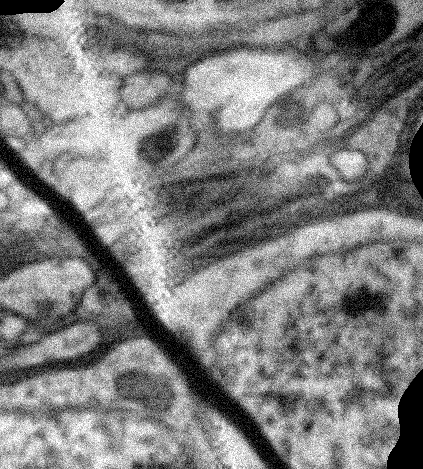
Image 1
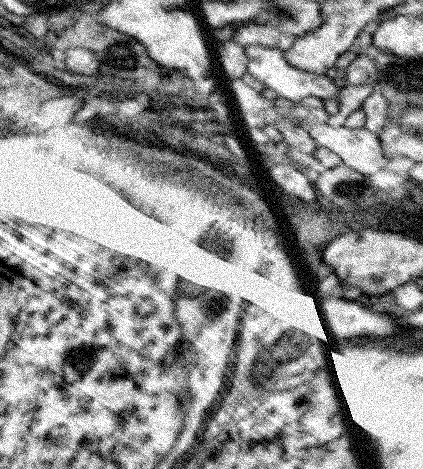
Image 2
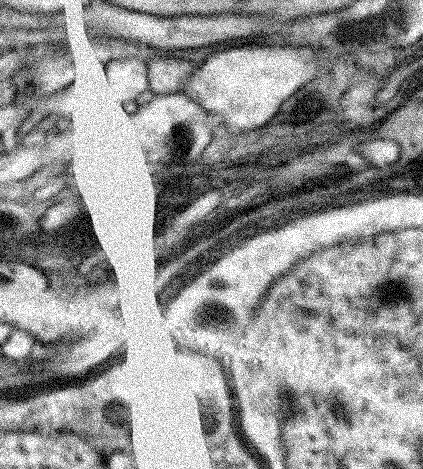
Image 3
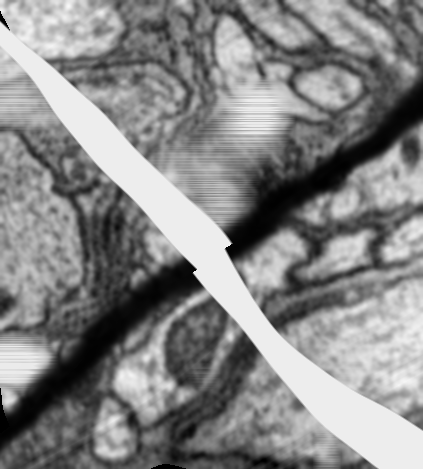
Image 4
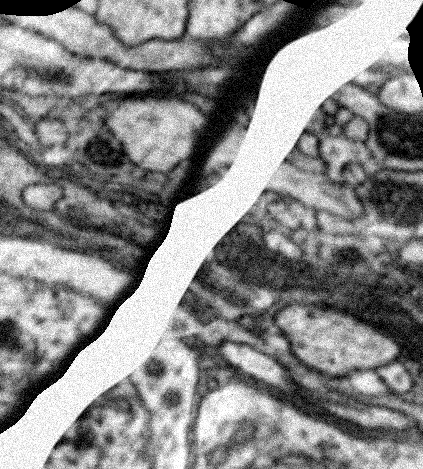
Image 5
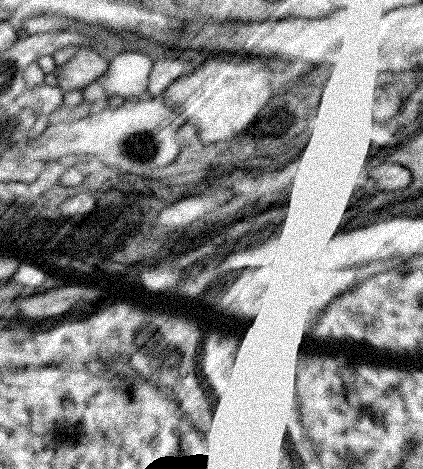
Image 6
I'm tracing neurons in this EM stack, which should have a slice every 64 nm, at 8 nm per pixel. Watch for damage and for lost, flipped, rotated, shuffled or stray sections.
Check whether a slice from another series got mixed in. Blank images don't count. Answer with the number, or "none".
4

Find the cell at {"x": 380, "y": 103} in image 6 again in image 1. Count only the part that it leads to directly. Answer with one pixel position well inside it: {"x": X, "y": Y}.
{"x": 324, "y": 118}

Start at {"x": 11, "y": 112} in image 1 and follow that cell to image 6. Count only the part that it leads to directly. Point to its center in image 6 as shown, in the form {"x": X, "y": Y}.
{"x": 34, "y": 77}

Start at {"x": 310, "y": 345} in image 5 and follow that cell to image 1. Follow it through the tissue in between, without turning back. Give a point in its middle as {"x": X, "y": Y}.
{"x": 50, "y": 289}

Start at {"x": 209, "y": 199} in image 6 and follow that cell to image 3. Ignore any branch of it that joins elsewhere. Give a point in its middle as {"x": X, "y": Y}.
{"x": 200, "y": 208}

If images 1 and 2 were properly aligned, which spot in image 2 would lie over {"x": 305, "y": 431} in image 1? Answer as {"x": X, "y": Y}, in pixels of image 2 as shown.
{"x": 64, "y": 393}

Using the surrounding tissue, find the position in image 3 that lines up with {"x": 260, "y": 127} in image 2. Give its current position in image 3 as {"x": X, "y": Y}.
{"x": 153, "y": 145}

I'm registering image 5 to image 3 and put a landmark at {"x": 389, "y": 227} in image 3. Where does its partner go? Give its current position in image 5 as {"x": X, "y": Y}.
{"x": 25, "y": 273}

